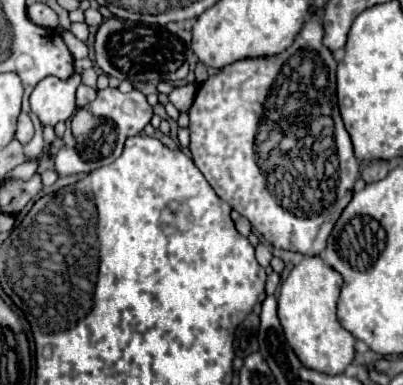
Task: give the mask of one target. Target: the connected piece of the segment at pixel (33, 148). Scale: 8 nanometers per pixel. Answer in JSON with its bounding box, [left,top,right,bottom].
[24,118,45,157]

